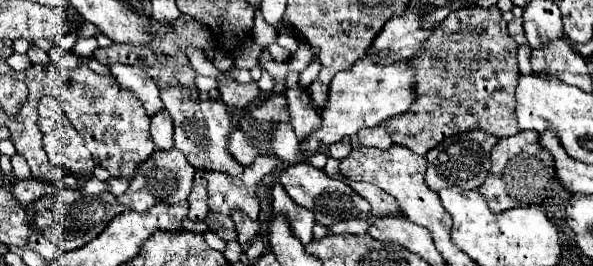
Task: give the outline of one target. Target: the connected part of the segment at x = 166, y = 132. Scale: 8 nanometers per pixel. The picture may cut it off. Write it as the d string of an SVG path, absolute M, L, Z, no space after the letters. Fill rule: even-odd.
M160 111L152 117L152 123L150 123L150 135L152 135L152 141L156 145L156 149L162 149L162 151L168 151L174 147L174 129L172 129L172 119L168 115L168 111Z

